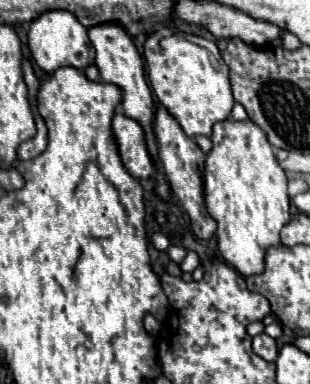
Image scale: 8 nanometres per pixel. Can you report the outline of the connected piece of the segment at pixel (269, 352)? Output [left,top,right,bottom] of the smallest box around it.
[252,332,278,362]

